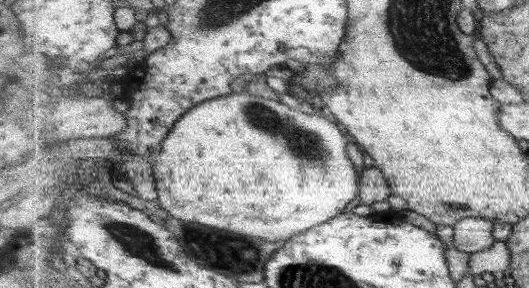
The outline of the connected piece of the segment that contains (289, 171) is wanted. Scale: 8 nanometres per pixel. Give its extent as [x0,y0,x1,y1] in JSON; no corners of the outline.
[153,92,360,242]

